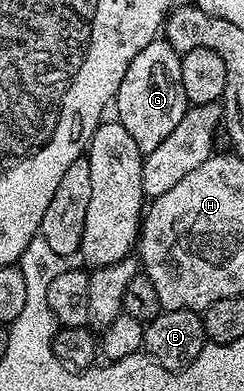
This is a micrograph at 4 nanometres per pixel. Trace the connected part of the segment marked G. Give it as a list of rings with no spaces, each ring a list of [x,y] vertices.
[[[166,39],[149,42],[129,63],[125,79],[121,79],[121,87],[115,92],[113,109],[119,112],[119,124],[133,135],[133,143],[146,155],[181,123],[188,108],[185,86],[181,84],[181,54]]]

